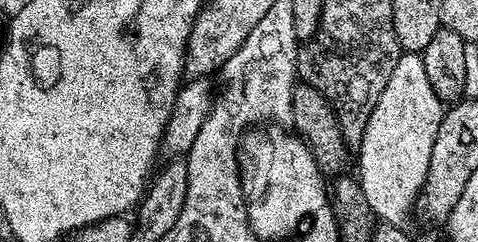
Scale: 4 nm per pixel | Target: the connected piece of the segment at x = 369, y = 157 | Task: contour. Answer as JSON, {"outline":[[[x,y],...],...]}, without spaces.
{"outline":[[[403,51],[392,70],[392,78],[388,78],[388,86],[384,86],[384,94],[380,94],[380,102],[376,102],[368,118],[368,126],[364,126],[362,144],[356,149],[356,179],[379,221],[402,226],[407,223],[410,211],[415,211],[443,111],[442,100],[432,90],[432,82],[428,82],[421,55]]]}

